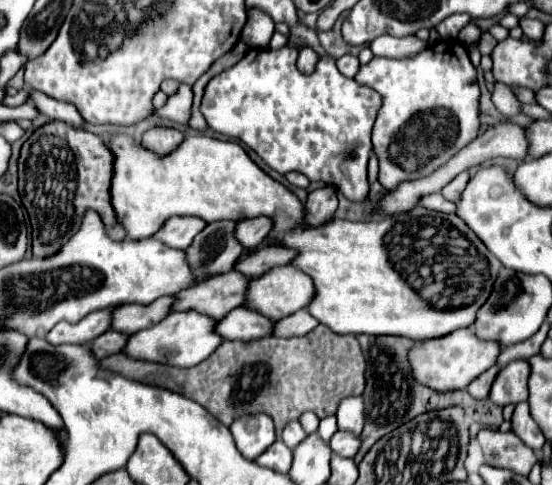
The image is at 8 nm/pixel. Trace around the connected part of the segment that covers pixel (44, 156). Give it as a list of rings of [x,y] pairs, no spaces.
[[[47,123],[23,143],[19,157],[19,195],[33,227],[33,257],[55,255],[69,237],[79,231],[81,219],[89,209],[101,215],[105,231],[111,239],[125,239],[125,231],[117,223],[109,199],[111,173],[113,155],[105,147],[103,139],[83,129],[75,129],[71,125],[67,127],[67,123]]]

